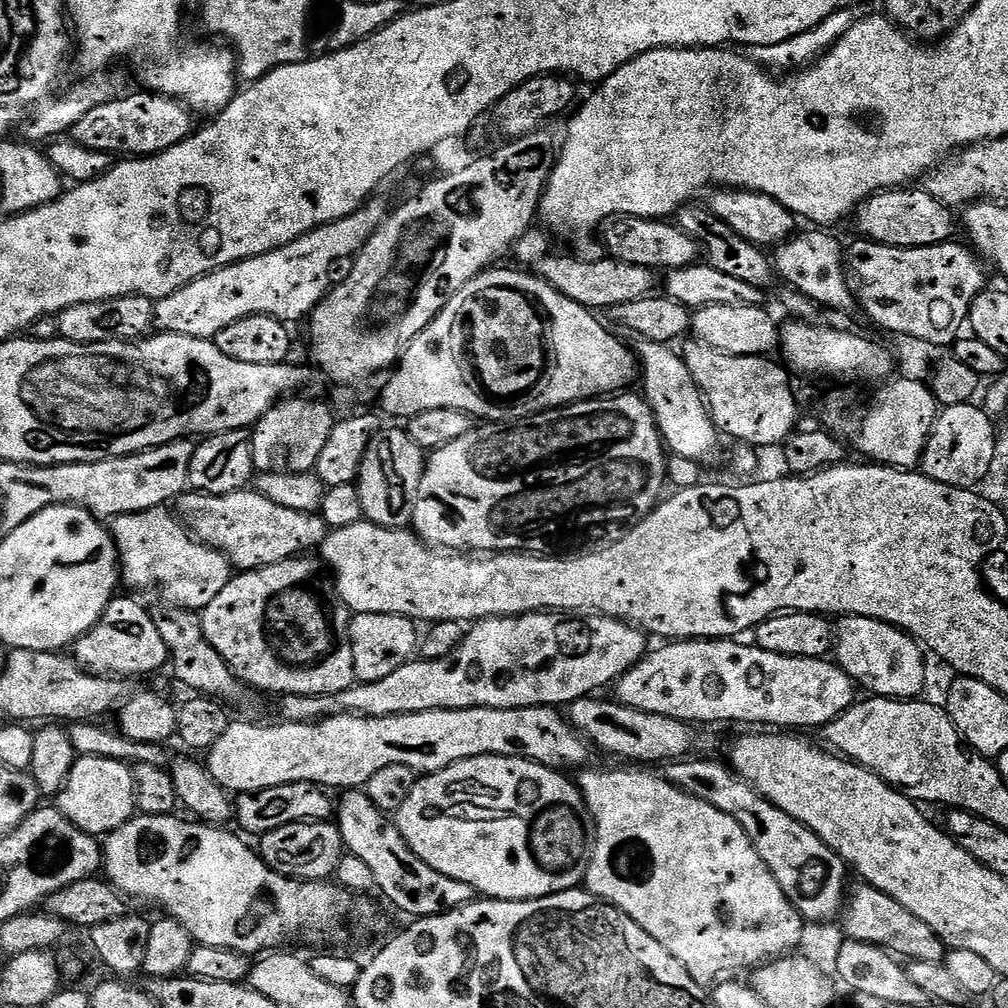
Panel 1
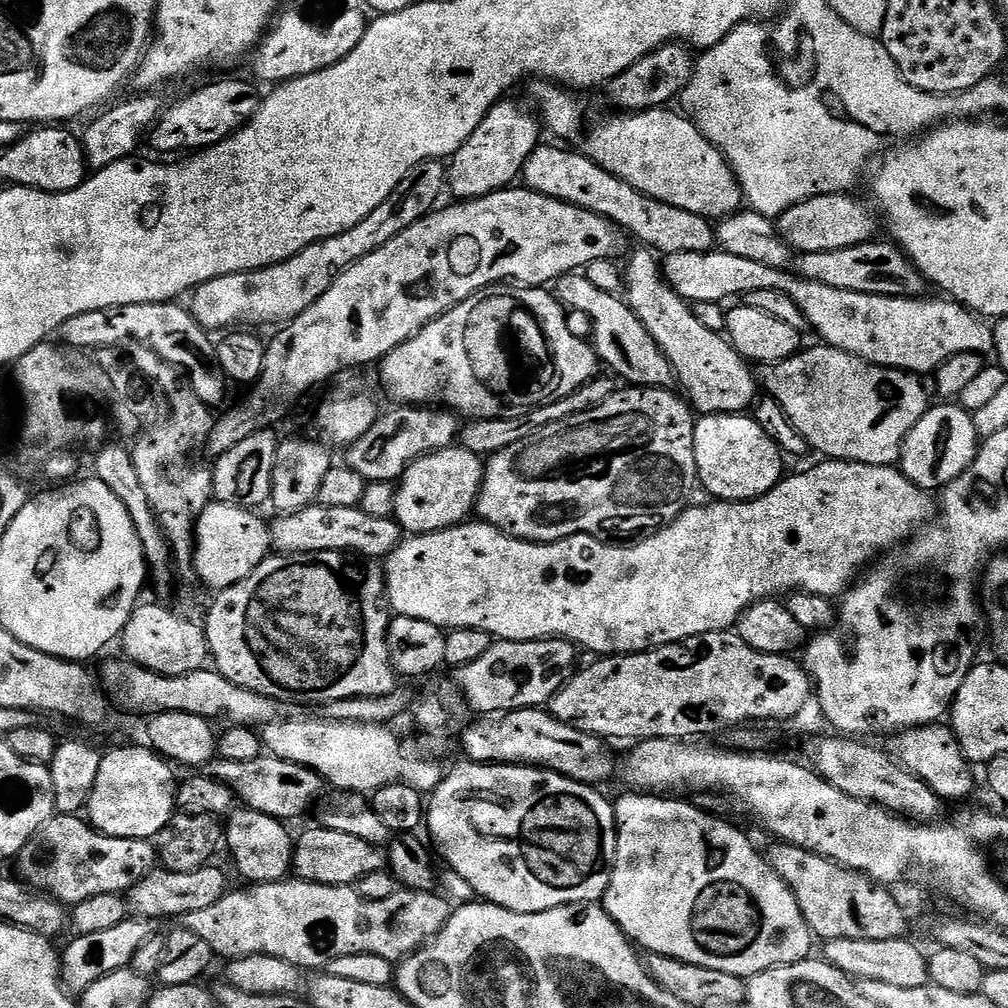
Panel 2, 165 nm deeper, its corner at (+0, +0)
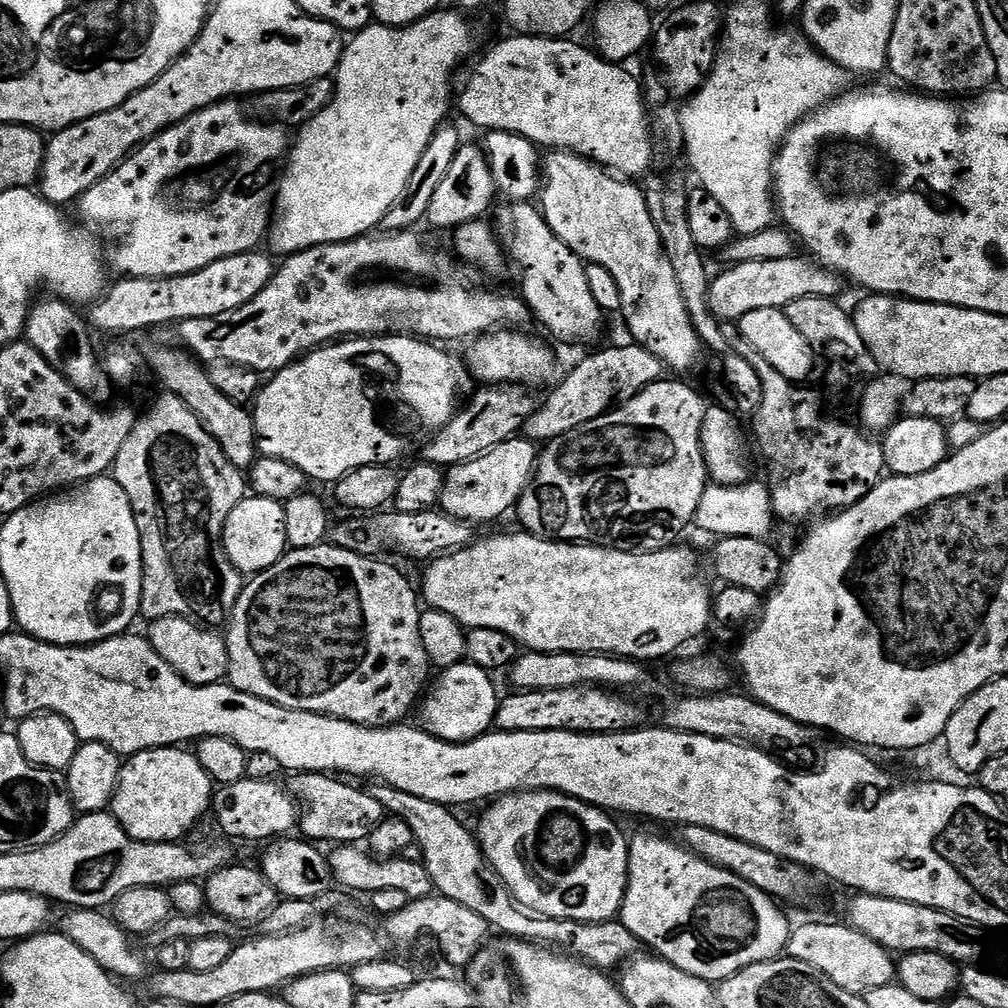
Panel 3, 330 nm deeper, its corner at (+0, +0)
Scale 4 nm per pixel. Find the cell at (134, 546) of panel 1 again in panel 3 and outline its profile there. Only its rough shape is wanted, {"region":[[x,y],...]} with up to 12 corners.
{"region":[[255,494],[224,524],[241,574],[273,568],[289,551],[284,504]]}

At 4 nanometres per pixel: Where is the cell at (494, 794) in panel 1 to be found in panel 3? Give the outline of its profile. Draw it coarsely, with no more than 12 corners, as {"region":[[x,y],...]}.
{"region":[[561,792],[489,803],[478,839],[517,904],[604,924],[629,837]]}

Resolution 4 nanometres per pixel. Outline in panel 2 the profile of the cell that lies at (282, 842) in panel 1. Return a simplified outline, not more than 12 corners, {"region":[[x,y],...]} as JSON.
{"region":[[323,826],[297,835],[295,875],[355,885],[381,871],[379,848]]}

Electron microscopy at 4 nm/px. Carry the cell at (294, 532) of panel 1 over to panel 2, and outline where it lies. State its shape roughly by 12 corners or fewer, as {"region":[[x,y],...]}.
{"region":[[313,506],[272,520],[280,554],[387,558],[395,519],[359,506]]}

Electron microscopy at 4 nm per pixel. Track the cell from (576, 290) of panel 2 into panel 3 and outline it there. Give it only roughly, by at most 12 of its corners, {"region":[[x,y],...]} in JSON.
{"region":[[532,202],[495,227],[522,299],[552,336],[592,340],[606,313],[586,264]]}

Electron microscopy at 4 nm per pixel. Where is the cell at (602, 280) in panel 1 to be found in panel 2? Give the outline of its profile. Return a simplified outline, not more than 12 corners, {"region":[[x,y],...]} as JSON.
{"region":[[719,250],[664,256],[693,306],[798,302],[823,343],[931,374],[993,329],[951,298],[838,290]]}

